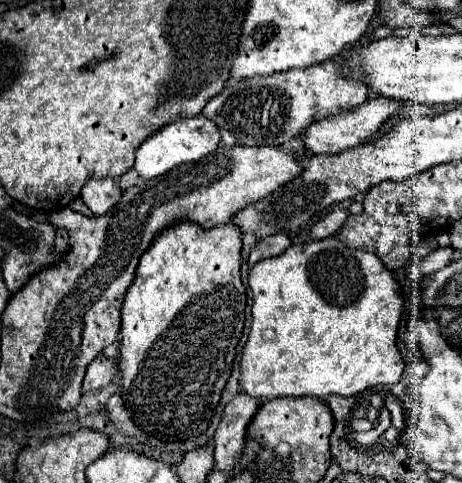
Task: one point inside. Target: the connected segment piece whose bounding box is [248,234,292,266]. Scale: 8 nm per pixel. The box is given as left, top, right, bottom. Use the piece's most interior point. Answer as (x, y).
(273, 245)

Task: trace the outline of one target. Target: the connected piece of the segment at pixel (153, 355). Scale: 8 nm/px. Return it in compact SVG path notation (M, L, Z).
M180 222L180 224L164 230L140 258L140 264L136 270L136 280L128 288L126 298L124 298L124 306L122 306L122 324L120 324L122 340L120 340L118 372L120 372L120 394L124 400L124 406L130 412L134 424L144 430L144 456L150 456L150 458L162 460L164 464L174 466L174 464L182 462L182 456L186 452L192 452L196 448L212 444L212 436L214 436L218 424L210 424L210 420L212 420L214 410L220 402L220 394L230 378L232 362L236 356L236 346L238 346L238 340L242 336L242 328L244 328L246 292L244 292L244 286L240 280L240 248L242 248L242 232L234 224L216 226L212 230L202 230L200 226L196 226L192 222L186 222L186 224Z

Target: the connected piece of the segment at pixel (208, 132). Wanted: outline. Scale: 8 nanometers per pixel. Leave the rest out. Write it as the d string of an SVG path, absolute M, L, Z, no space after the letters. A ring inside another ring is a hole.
M194 116L194 118L182 118L178 122L172 122L152 134L138 150L136 150L136 162L134 170L140 174L140 178L156 178L166 172L170 172L174 166L186 164L186 162L196 162L204 158L206 154L214 152L220 142L220 132L216 124L204 116Z

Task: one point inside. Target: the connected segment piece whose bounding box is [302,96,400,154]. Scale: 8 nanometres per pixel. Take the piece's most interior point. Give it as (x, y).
(331, 135)

